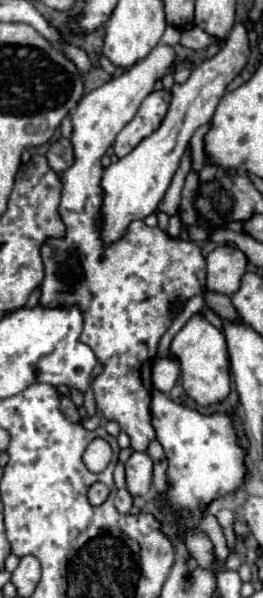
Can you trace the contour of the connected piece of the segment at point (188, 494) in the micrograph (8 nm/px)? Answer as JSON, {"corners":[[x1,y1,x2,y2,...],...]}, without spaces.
{"corners":[[153,389,151,425,169,463,167,491,165,495,157,495,155,501,163,505,167,515,175,517,179,531,185,533,189,529,197,529,205,507,217,497,235,493,247,477,245,453,239,445,233,415,225,411,203,415,197,409,189,409,181,403,175,403,163,391]]}

